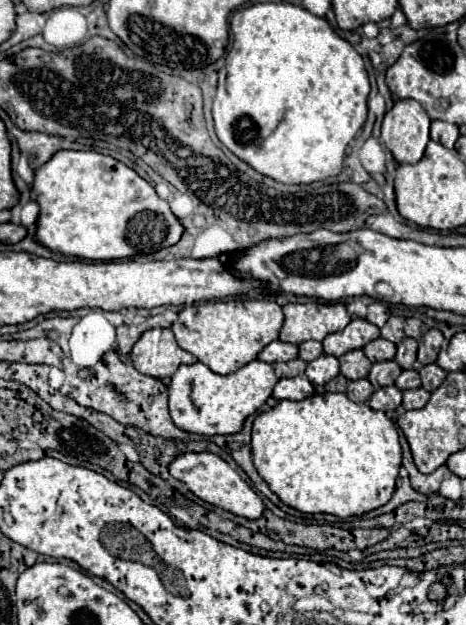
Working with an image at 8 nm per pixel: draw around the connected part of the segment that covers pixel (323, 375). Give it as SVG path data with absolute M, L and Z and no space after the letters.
M321 355L315 361L307 363L305 375L313 385L325 385L339 375L339 361L333 355Z

